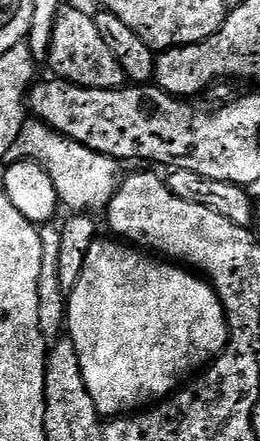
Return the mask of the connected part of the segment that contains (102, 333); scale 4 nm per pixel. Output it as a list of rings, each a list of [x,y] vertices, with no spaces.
[[[96,239],[89,247],[89,255],[85,255],[85,267],[81,267],[81,279],[77,279],[77,287],[69,290],[66,298],[65,329],[71,341],[77,347],[77,355],[81,359],[81,375],[85,379],[85,387],[89,387],[89,395],[93,399],[95,409],[103,419],[114,419],[120,415],[131,415],[142,411],[168,397],[180,388],[186,373],[194,374],[202,370],[208,363],[227,348],[227,316],[223,314],[223,304],[215,293],[211,282],[202,276],[196,275],[190,268],[180,267],[167,259],[156,259],[130,244],[119,239],[103,241]]]

